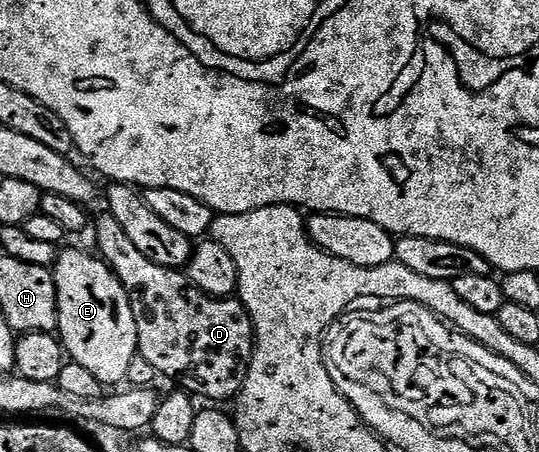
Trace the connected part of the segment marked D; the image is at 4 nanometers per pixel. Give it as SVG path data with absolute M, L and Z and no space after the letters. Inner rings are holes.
M103 211L95 225L95 245L98 256L114 271L129 295L133 319L137 323L138 356L153 363L156 374L163 376L164 373L169 380L179 384L176 386L182 387L196 398L208 397L211 400L208 402L211 403L230 402L238 398L239 388L245 383L251 356L255 353L255 324L251 322L243 302L234 296L210 297L190 281L186 272L153 263L153 259L146 257L137 243L133 243L133 239L125 235L121 223L117 223L110 211Z

